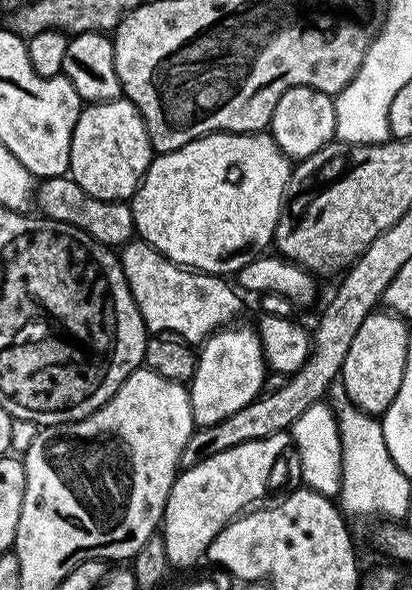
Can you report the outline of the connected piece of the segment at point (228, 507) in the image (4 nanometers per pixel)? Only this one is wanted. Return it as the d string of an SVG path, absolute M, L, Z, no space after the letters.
M288 433L262 437L258 441L246 441L242 445L234 445L234 449L214 453L214 457L206 457L206 461L198 461L198 465L183 468L170 489L162 520L162 534L169 564L173 568L192 567L200 558L203 560L214 537L218 537L218 533L222 533L222 529L233 519L247 512L255 504L252 503L255 499L262 498L271 489L272 483L286 482L288 474L293 477L300 474L300 461L294 457L294 444Z

